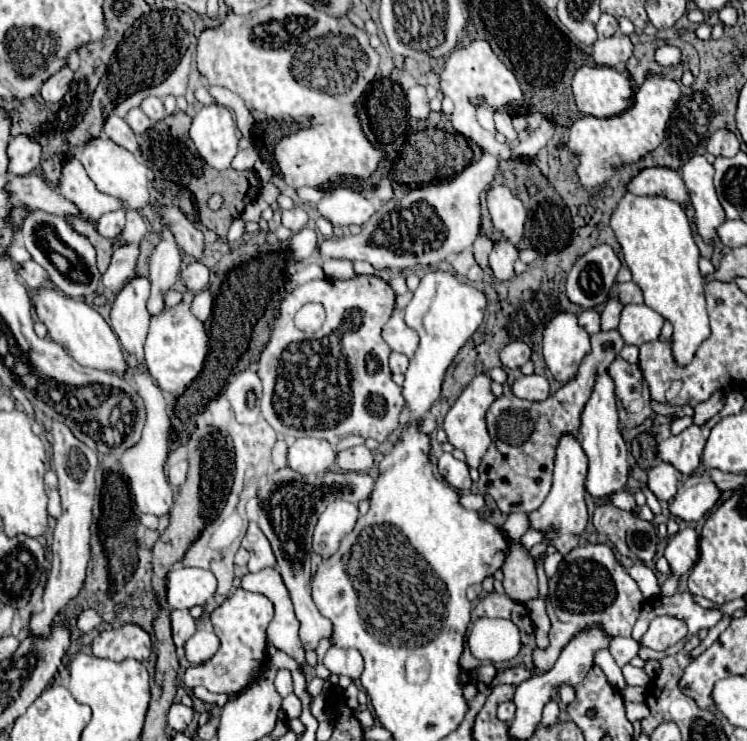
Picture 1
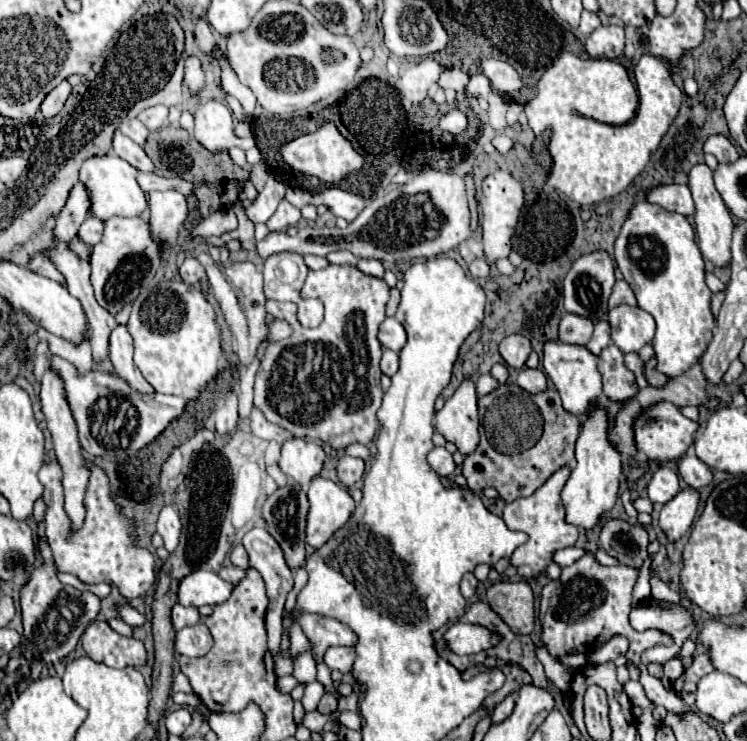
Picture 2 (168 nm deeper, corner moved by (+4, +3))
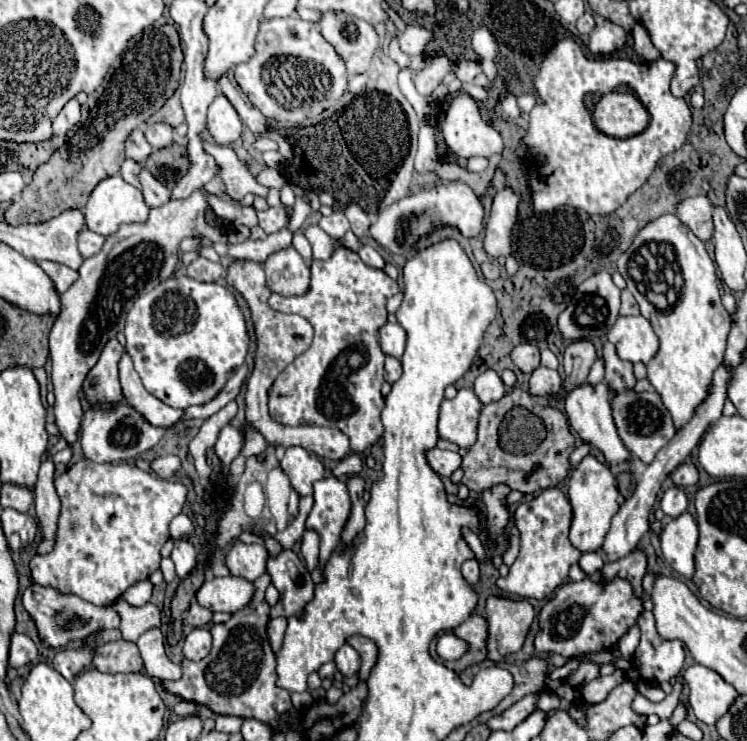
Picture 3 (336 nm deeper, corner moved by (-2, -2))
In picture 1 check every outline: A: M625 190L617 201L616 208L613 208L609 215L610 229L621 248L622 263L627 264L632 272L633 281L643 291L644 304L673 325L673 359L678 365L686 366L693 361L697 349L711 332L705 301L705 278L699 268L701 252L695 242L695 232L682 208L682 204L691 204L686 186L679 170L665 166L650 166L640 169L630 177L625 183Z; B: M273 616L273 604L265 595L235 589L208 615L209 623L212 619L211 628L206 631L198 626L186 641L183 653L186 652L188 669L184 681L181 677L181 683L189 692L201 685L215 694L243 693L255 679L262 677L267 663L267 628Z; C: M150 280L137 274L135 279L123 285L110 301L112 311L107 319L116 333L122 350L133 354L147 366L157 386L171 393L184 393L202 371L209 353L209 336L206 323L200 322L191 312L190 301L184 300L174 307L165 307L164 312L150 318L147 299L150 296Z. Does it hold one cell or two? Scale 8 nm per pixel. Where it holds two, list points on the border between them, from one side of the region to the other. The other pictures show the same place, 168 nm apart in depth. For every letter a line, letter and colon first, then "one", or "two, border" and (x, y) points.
A: two, border (626, 191), (634, 194), (660, 194), (681, 204)
B: two, border (211, 628), (220, 642), (216, 652), (199, 664), (188, 665)
C: two, border (151, 318), (142, 345), (143, 362)

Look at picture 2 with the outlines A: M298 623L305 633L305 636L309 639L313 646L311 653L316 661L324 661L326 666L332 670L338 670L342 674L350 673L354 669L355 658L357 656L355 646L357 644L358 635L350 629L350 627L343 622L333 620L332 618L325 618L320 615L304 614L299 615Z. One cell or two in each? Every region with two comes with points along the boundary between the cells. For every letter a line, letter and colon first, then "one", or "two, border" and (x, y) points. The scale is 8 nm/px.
A: two, border (354, 647), (333, 645), (323, 653), (323, 660)

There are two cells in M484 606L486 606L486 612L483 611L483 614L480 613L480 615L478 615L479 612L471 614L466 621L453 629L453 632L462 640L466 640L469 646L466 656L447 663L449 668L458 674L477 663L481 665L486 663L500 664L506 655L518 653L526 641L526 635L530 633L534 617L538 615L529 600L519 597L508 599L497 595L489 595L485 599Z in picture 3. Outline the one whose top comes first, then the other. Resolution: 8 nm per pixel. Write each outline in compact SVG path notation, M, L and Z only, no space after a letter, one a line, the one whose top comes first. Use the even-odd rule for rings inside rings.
M489 595L483 604L488 621L488 663L502 663L503 657L518 653L526 635L530 633L532 621L538 614L533 604L524 598L508 599Z
M479 612L471 614L466 621L453 629L453 632L462 640L466 640L469 646L466 656L447 663L449 668L458 674L471 665L488 663L488 621L485 619L484 614L478 614Z

